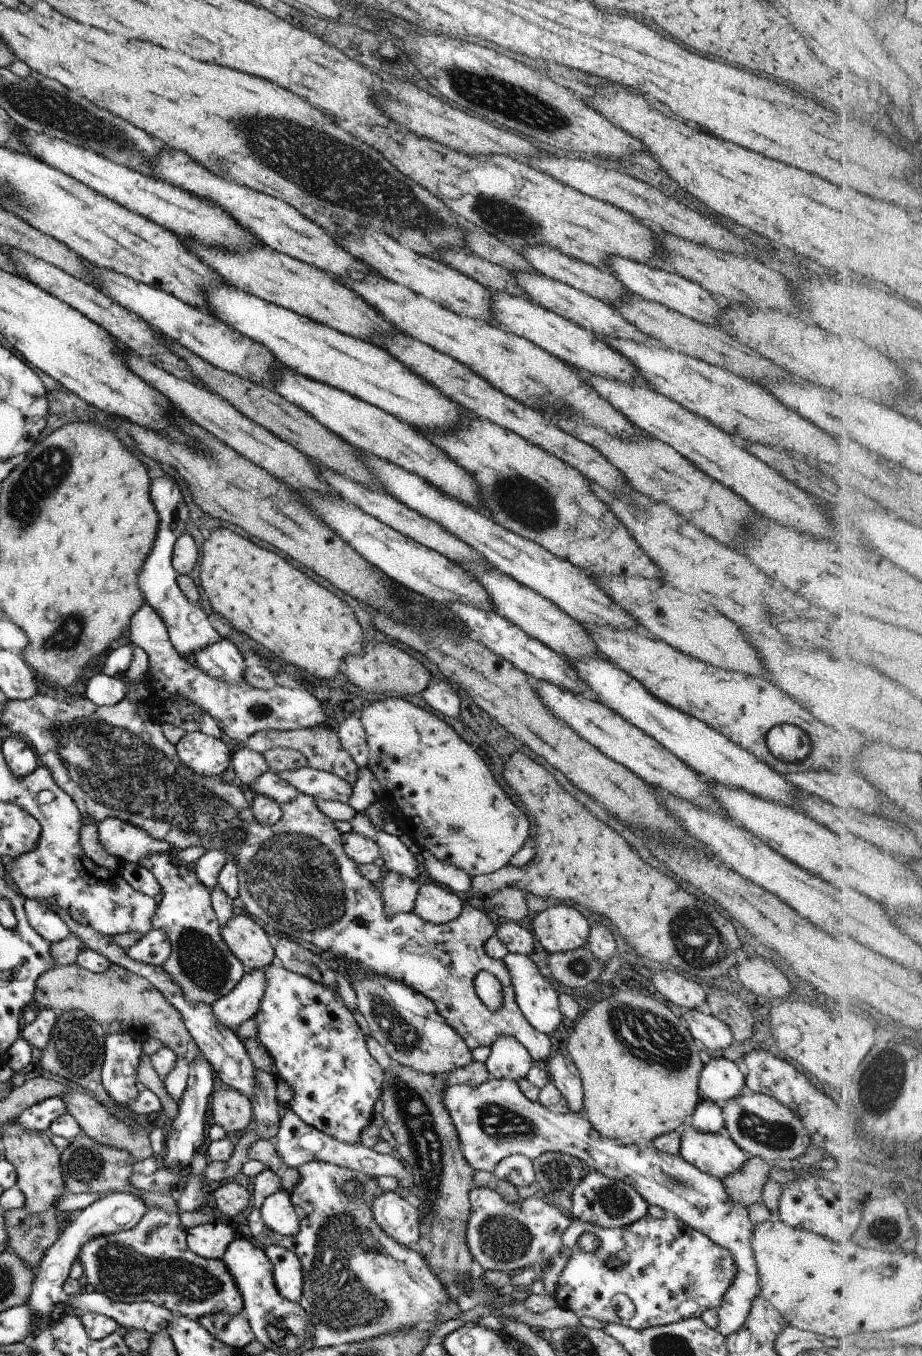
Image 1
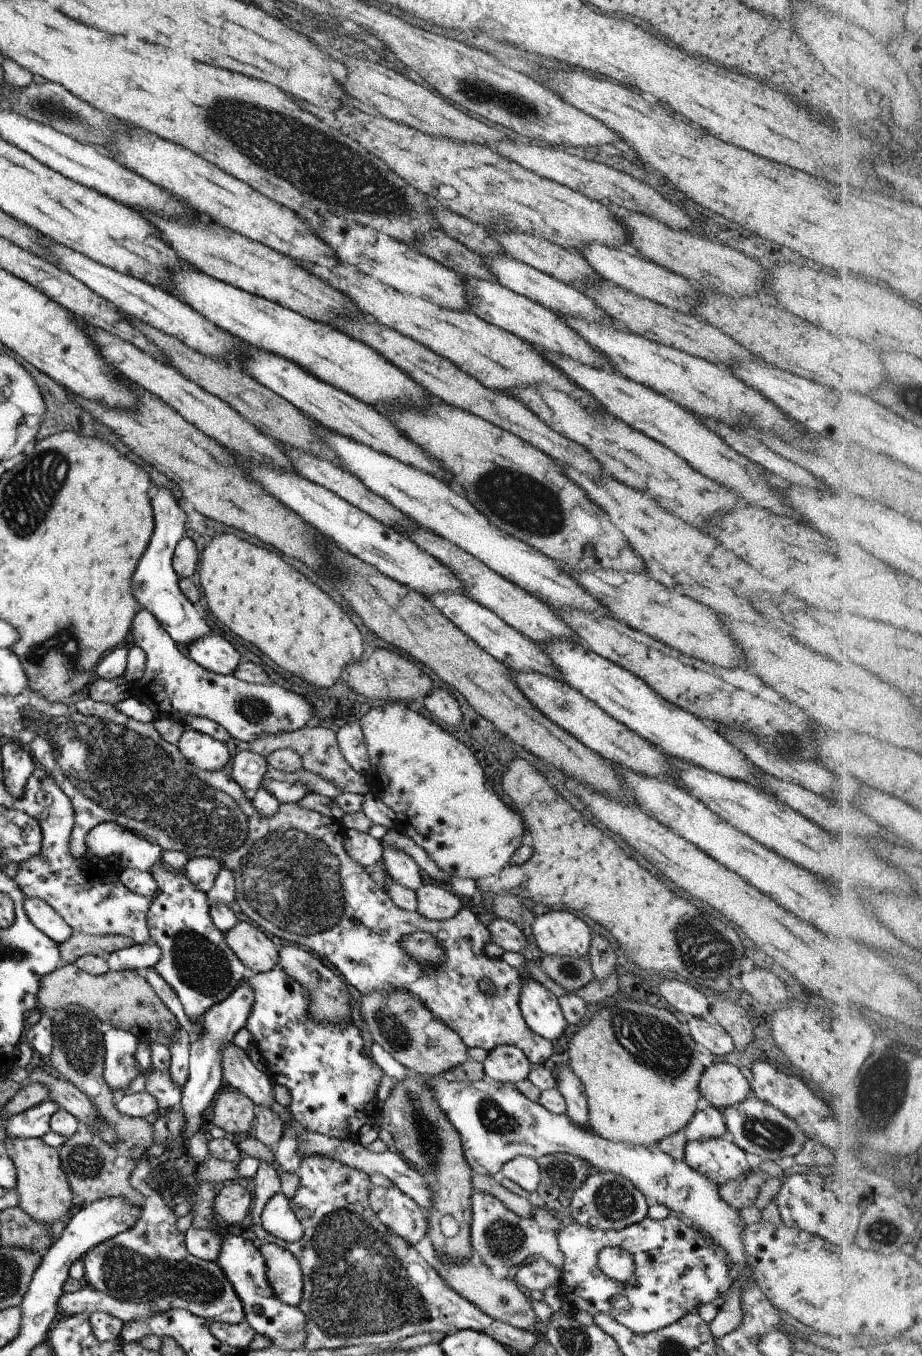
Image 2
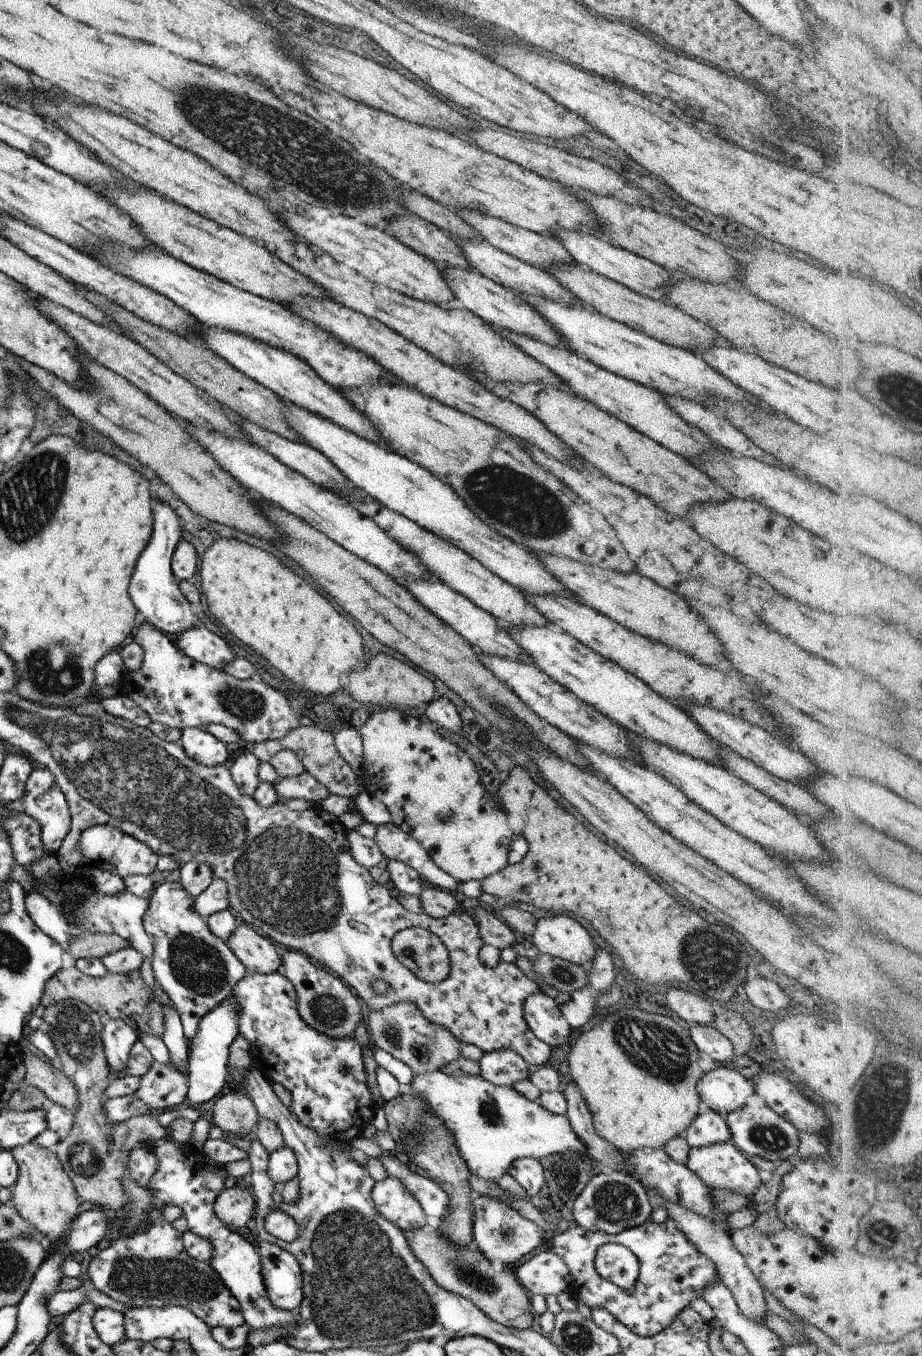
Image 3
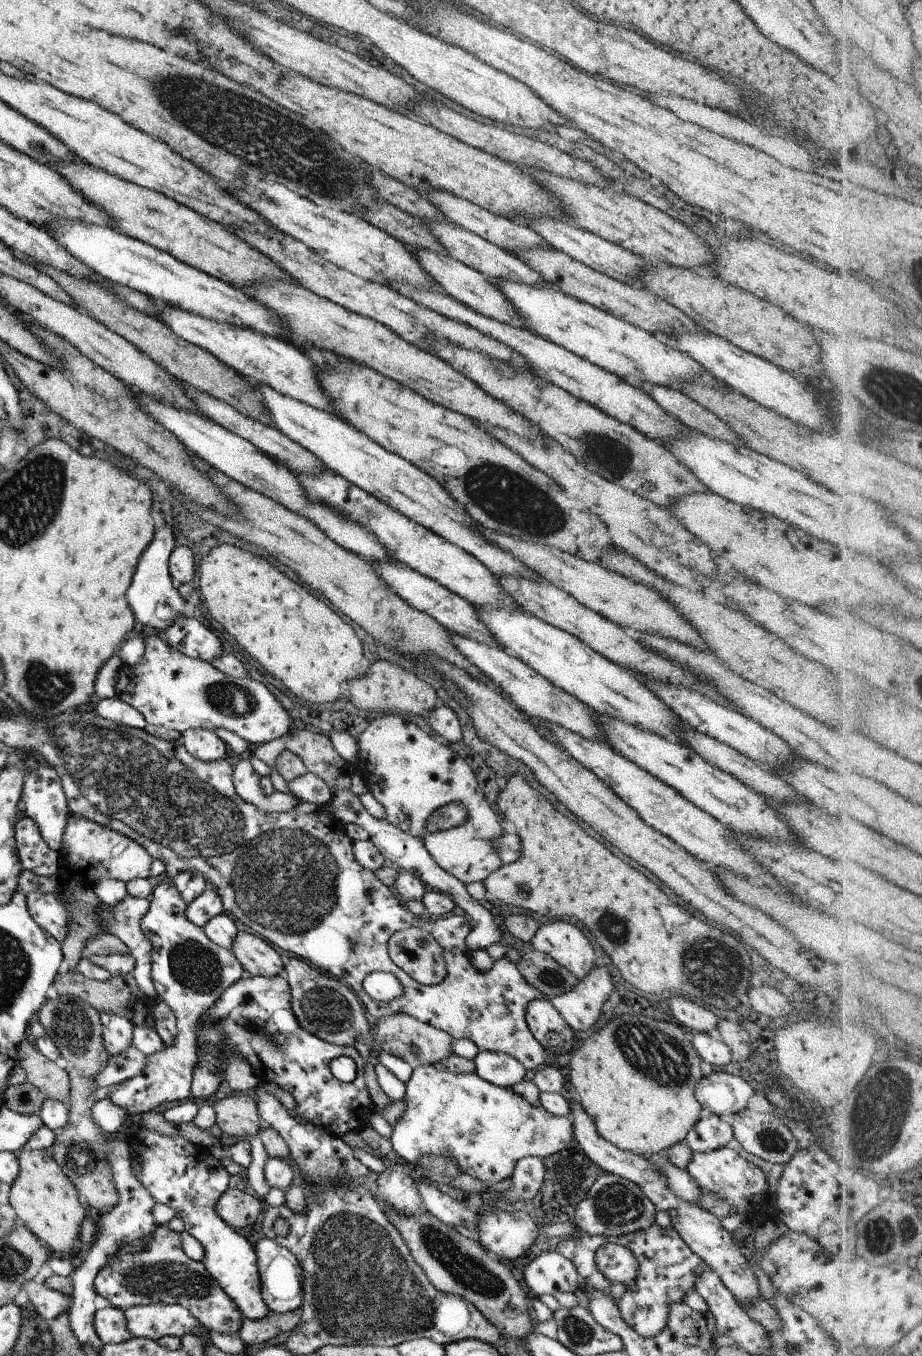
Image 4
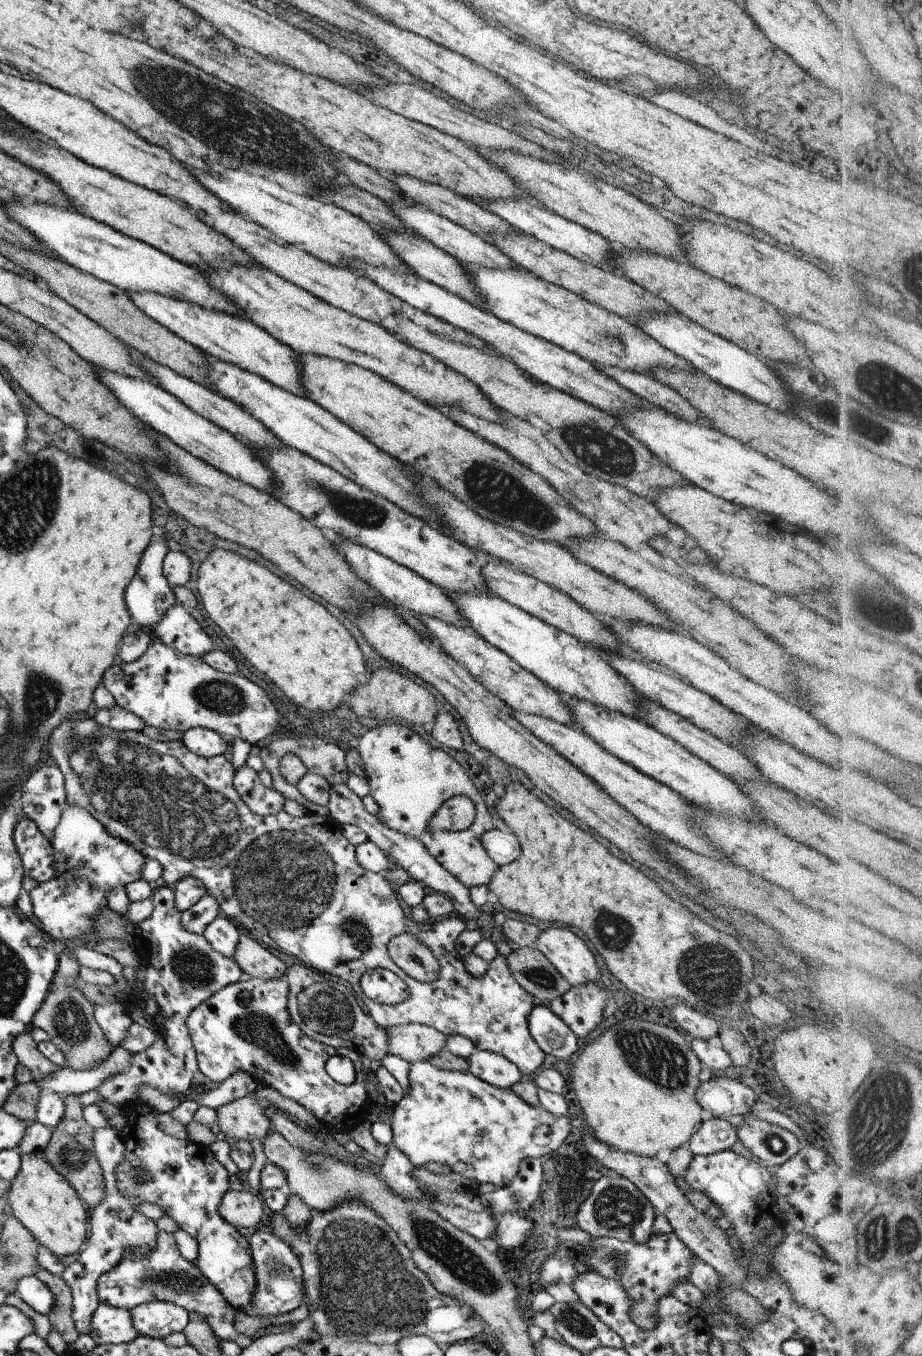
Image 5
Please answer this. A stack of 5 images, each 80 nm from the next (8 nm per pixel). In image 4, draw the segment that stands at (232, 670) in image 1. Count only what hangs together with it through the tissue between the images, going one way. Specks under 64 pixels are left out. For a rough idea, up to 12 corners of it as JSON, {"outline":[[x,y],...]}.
{"outline":[[179,617],[165,642],[208,663],[221,656],[221,642],[193,618]]}

